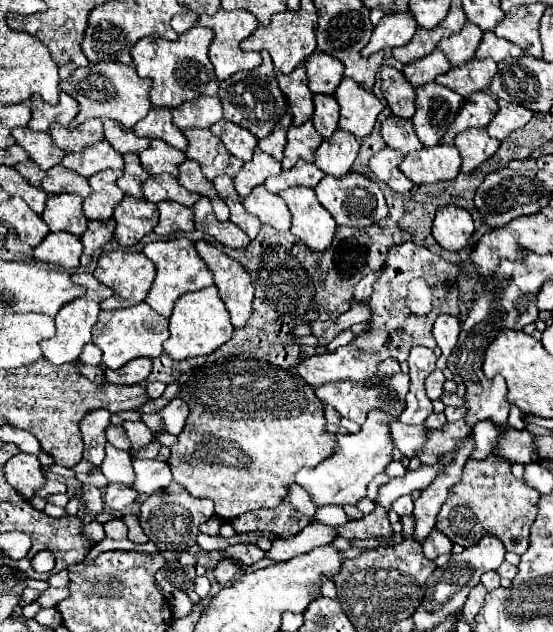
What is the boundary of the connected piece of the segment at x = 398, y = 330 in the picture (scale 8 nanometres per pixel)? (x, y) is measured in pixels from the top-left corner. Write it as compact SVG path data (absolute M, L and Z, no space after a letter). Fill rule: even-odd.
M403 242L399 246L393 246L387 252L387 260L383 264L381 276L373 284L373 294L369 298L371 316L367 320L369 330L355 336L353 342L337 348L333 354L303 356L303 362L297 368L299 374L311 386L321 386L321 384L335 382L335 380L361 382L365 378L371 378L377 372L377 366L387 358L405 362L413 346L435 348L435 338L433 338L431 328L437 316L459 314L459 288L449 288L449 286L455 286L457 276L459 276L459 268L455 264L443 260L441 256L429 252L423 246L417 246L413 242ZM413 278L423 278L427 286L433 290L433 310L425 316L413 314L407 308L407 286Z

